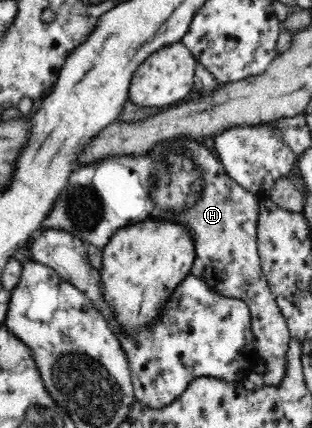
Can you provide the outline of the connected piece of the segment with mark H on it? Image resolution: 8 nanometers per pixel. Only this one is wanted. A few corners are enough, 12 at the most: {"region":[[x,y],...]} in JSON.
{"region":[[205,139],[77,167],[41,227],[103,249],[185,222],[191,274],[249,307],[267,386],[290,333],[257,246],[262,198]]}

